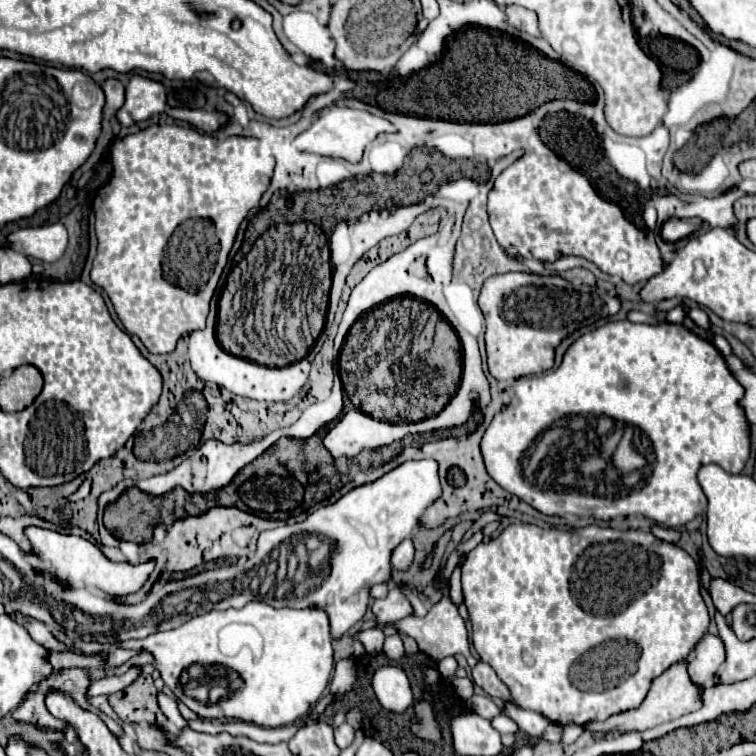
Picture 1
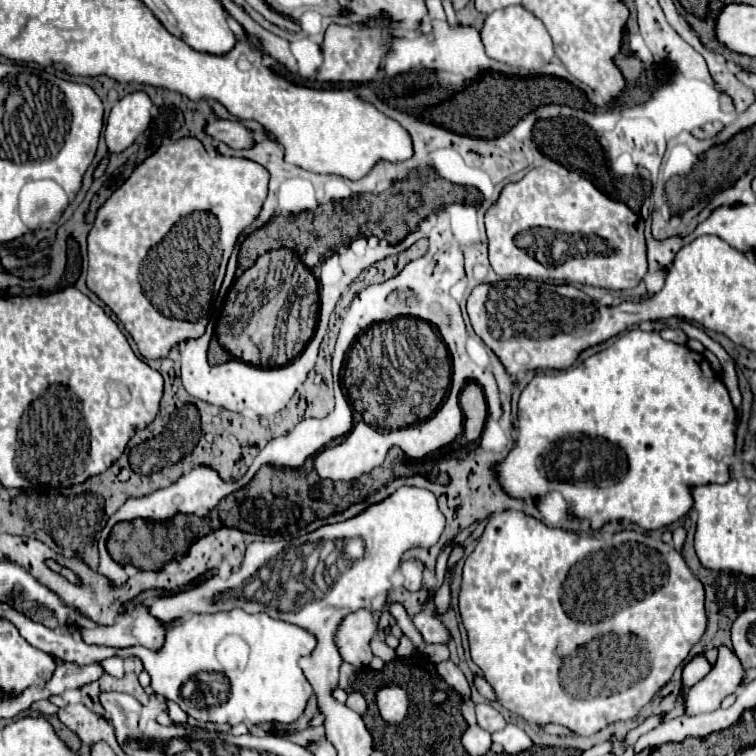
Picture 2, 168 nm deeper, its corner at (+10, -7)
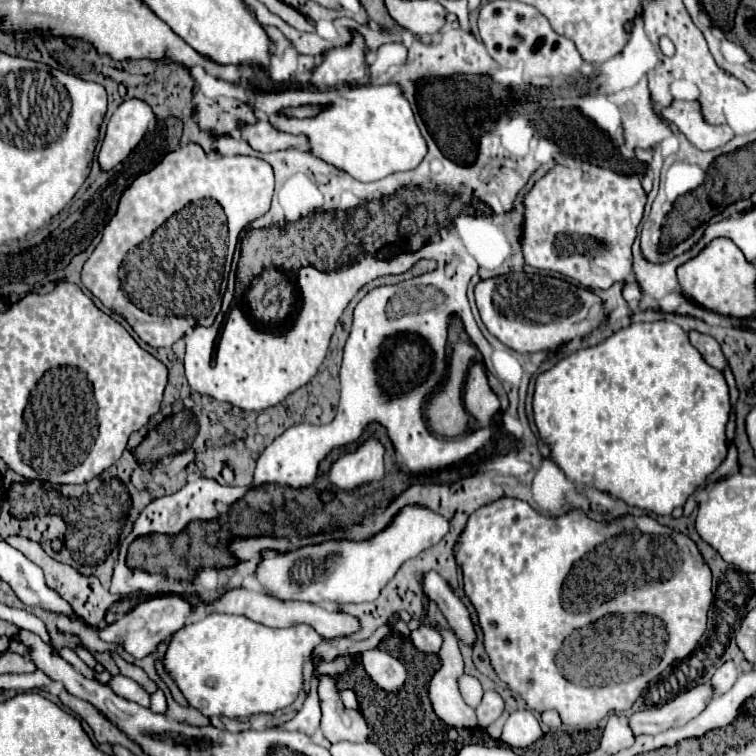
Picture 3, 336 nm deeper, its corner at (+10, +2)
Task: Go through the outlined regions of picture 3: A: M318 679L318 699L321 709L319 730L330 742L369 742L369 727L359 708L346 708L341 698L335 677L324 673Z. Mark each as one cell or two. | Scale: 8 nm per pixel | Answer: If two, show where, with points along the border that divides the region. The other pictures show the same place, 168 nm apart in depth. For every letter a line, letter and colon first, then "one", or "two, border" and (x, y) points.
A: one

